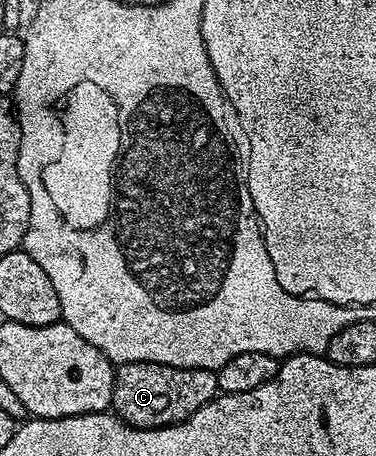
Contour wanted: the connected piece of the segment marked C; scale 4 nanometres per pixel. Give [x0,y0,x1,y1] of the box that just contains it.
[112,361,219,429]

